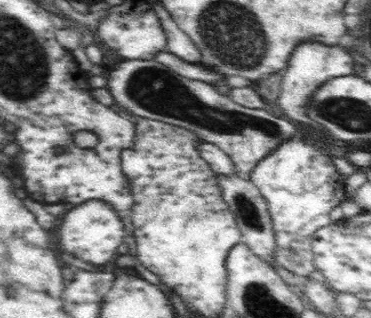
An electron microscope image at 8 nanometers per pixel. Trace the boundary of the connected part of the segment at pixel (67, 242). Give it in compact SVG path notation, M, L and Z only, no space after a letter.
M88 200L88 202L74 206L76 208L66 210L66 214L60 217L62 218L62 224L58 230L60 248L72 256L70 264L76 264L74 260L78 260L78 265L87 265L90 268L92 266L98 268L102 264L110 264L102 268L111 267L118 256L117 248L124 242L125 237L124 223L118 212L104 200Z

